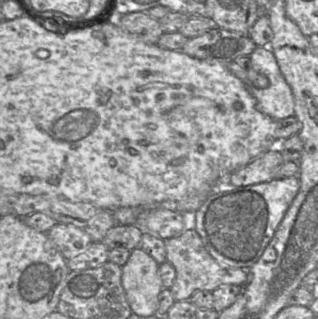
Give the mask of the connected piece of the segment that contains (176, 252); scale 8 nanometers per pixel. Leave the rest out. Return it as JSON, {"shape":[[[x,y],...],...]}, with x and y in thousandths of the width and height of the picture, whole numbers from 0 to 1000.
{"shape":[[[579,721],[569,734],[516,752],[522,809],[544,831],[553,868],[535,900],[550,944],[594,940],[616,912],[667,915],[704,890],[764,897],[777,884],[777,846],[695,834],[651,787],[616,721]]]}

